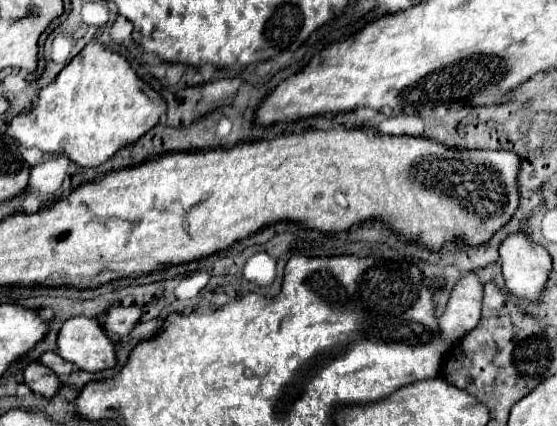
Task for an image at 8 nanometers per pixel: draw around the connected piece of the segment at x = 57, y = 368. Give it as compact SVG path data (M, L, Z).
M46 351L46 353L42 353L40 355L40 363L42 365L46 365L46 367L50 367L56 375L68 375L68 373L72 373L76 367L72 365L72 363L68 363L68 361L64 361L56 351Z

